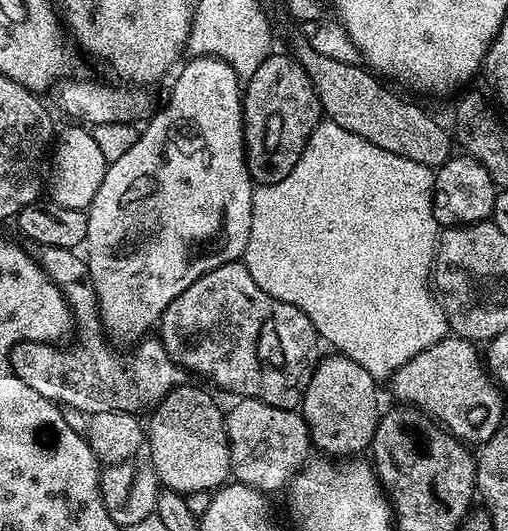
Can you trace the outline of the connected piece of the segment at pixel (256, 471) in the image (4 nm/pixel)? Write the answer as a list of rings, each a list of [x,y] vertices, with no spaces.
[[[242,398],[237,403],[238,405],[231,412],[229,410],[225,413],[227,438],[230,440],[230,471],[233,479],[237,483],[247,484],[249,488],[256,488],[267,494],[273,494],[277,488],[285,489],[312,456],[310,431],[301,411],[268,406],[263,400]]]

